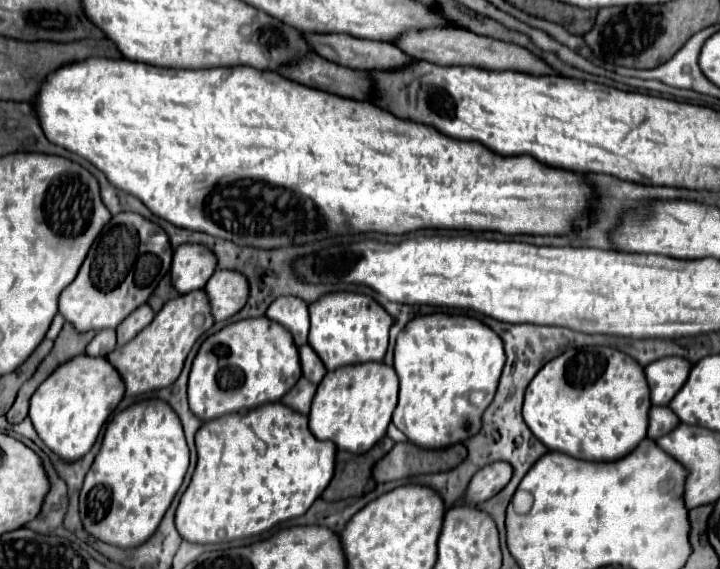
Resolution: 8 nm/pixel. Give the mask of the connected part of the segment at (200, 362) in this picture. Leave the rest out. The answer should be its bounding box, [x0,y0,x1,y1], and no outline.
[188,317,300,421]

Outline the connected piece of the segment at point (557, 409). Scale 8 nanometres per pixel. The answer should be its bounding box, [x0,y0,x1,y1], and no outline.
[524,347,650,461]

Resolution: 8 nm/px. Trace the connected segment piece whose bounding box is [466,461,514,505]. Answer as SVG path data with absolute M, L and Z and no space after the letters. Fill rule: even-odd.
M496 461L490 463L486 467L482 467L470 481L468 491L466 491L466 499L474 505L494 497L498 491L502 491L502 487L506 487L506 483L512 479L512 467L506 461Z

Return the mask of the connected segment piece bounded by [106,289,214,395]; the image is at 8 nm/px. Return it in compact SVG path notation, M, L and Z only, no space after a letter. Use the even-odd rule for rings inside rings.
M190 291L168 301L156 313L150 327L144 327L130 343L126 343L126 347L116 347L106 359L120 371L126 383L126 395L140 395L148 389L162 389L178 379L192 345L212 325L214 317L210 315L210 299L206 299L206 291Z

